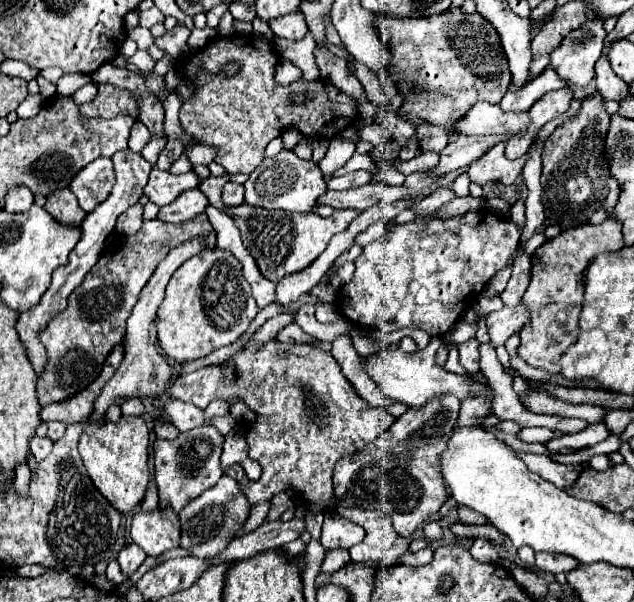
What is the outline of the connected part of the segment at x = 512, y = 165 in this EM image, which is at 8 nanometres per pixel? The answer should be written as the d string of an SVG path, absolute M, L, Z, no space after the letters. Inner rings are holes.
M499 142L495 144L489 152L485 152L481 158L477 158L475 162L471 162L469 166L469 180L483 186L491 180L501 180L503 184L515 184L519 174L523 172L523 166L529 158L529 154L523 154L523 158L519 160L507 160L503 154L505 144Z

